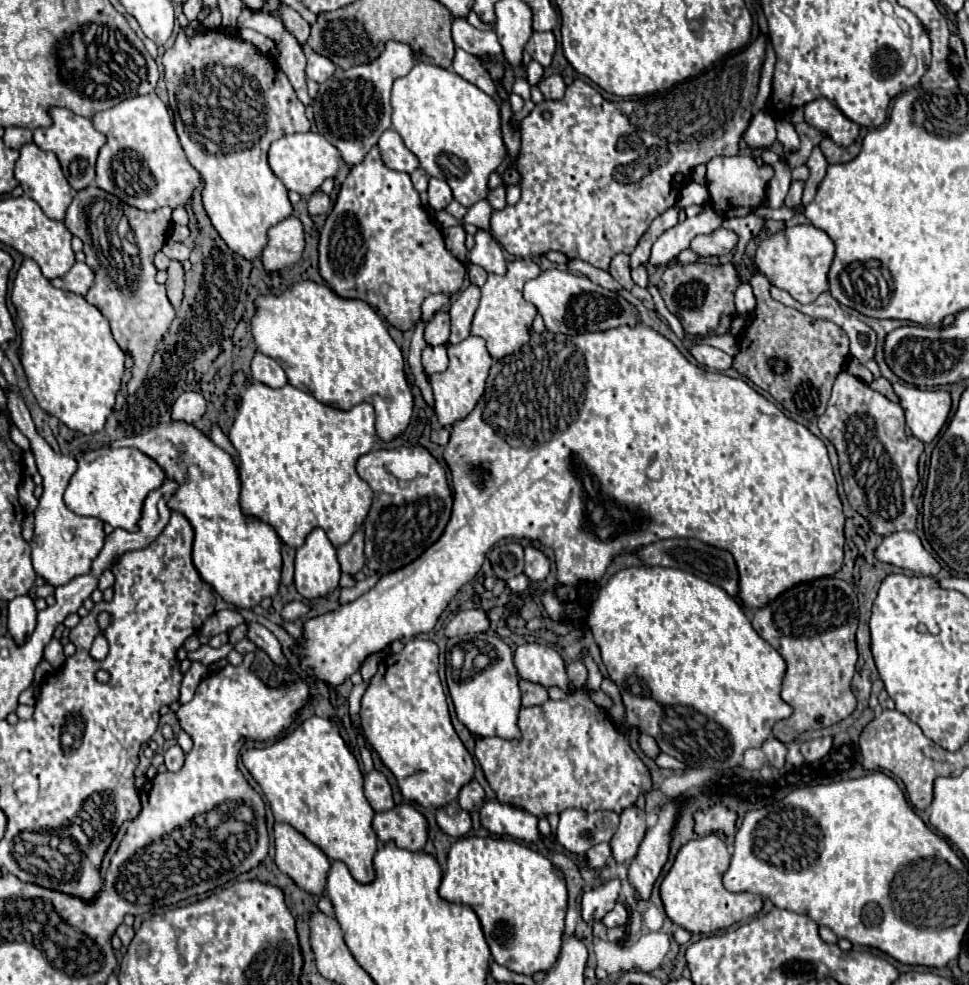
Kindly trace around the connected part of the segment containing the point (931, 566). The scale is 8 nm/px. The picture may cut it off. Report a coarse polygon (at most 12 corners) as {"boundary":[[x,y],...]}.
{"boundary":[[918,534],[882,538],[876,558],[922,576],[942,570]]}

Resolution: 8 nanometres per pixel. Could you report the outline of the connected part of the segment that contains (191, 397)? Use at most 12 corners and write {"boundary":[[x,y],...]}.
{"boundary":[[184,392],[172,406],[172,420],[196,424],[206,412],[198,392]]}

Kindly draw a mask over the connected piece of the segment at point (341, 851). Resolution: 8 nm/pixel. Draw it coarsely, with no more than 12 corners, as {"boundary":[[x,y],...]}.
{"boundary":[[310,716],[242,762],[276,822],[358,882],[374,810],[358,762]]}

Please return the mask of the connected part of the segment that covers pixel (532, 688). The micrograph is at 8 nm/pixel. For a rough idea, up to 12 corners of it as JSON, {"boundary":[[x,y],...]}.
{"boundary":[[520,680],[522,706],[536,706],[548,700],[540,684]]}

